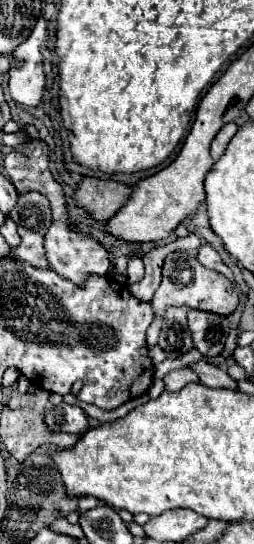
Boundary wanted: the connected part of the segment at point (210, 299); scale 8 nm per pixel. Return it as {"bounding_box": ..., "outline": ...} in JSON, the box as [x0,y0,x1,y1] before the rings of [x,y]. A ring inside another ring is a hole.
{"bounding_box":[148,250,238,344],"outline":[[[184,250],[172,252],[166,256],[164,260],[164,268],[162,268],[162,284],[158,288],[158,292],[152,298],[152,310],[154,310],[154,320],[148,328],[148,344],[156,344],[158,342],[158,334],[160,334],[160,322],[164,318],[164,312],[172,306],[190,306],[190,308],[198,308],[198,310],[208,310],[208,312],[216,312],[216,314],[232,314],[234,308],[238,304],[238,292],[232,286],[232,282],[226,276],[220,276],[220,272],[212,272],[208,268],[204,268],[194,256],[190,256]]]}

